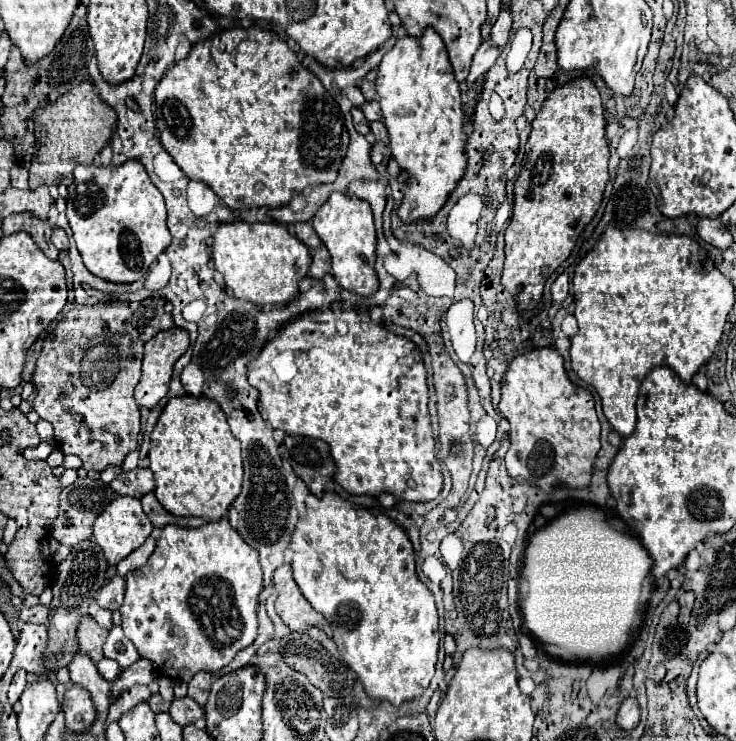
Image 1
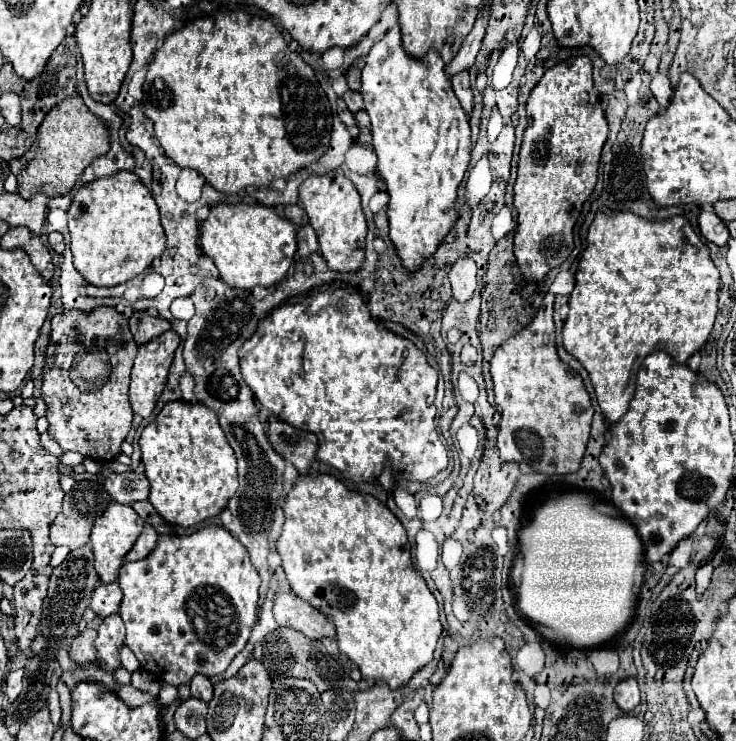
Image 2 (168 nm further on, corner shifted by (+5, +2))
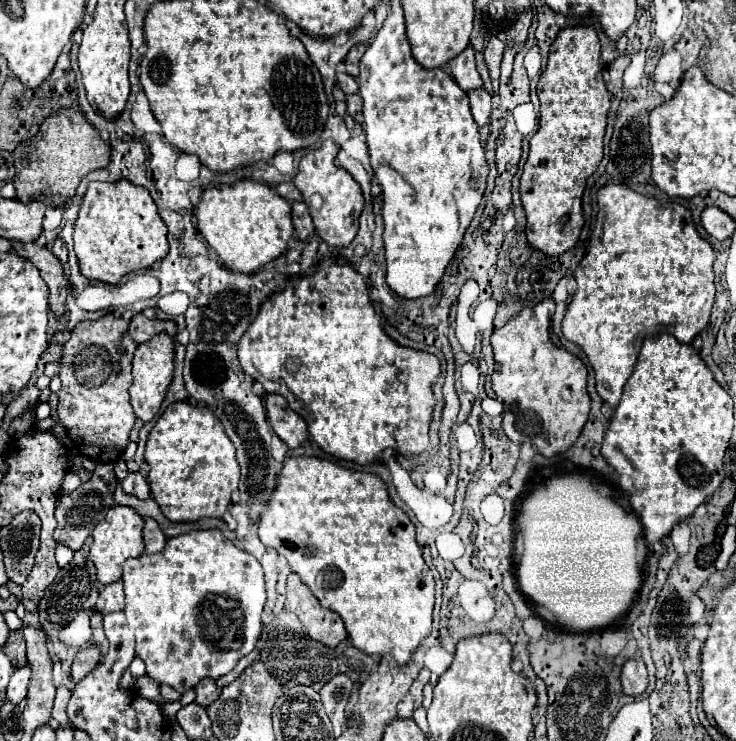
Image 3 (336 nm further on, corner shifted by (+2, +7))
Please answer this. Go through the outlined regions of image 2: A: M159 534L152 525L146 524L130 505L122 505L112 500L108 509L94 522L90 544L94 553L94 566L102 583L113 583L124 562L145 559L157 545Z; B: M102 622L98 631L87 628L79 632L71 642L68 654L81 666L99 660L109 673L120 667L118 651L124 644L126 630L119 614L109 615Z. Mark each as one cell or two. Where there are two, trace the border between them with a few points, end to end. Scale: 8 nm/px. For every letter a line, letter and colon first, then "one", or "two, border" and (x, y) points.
A: two, border (145, 523), (138, 537), (126, 553), (124, 561)
B: two, border (98, 631), (94, 640), (97, 659)

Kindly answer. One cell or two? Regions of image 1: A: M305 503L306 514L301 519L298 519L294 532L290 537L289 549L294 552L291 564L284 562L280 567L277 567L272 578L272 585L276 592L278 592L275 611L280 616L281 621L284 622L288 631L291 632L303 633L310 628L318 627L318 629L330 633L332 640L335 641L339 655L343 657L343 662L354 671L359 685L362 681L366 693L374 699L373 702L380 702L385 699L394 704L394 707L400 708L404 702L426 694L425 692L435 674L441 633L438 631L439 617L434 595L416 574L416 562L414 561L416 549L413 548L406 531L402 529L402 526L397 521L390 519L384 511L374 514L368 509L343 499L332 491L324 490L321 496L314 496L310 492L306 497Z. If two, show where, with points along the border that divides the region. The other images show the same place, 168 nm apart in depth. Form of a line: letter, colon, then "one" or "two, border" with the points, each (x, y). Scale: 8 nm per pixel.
A: two, border (291, 564), (291, 575), (298, 589), (328, 623), (330, 632)

